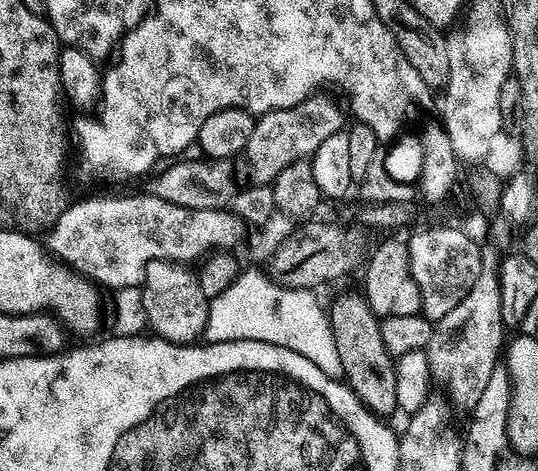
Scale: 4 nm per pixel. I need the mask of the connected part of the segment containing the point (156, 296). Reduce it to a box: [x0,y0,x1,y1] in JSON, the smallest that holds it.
[141,260,209,344]

